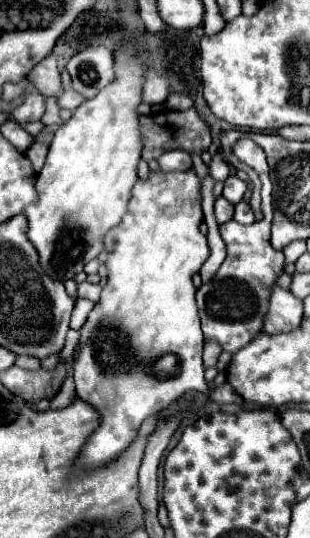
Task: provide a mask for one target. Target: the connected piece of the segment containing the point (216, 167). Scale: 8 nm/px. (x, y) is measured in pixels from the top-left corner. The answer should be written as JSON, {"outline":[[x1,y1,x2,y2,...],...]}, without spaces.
{"outline":[[221,155,212,156,209,170,210,175,216,181,224,182,230,175,230,166,226,161,223,161]]}

